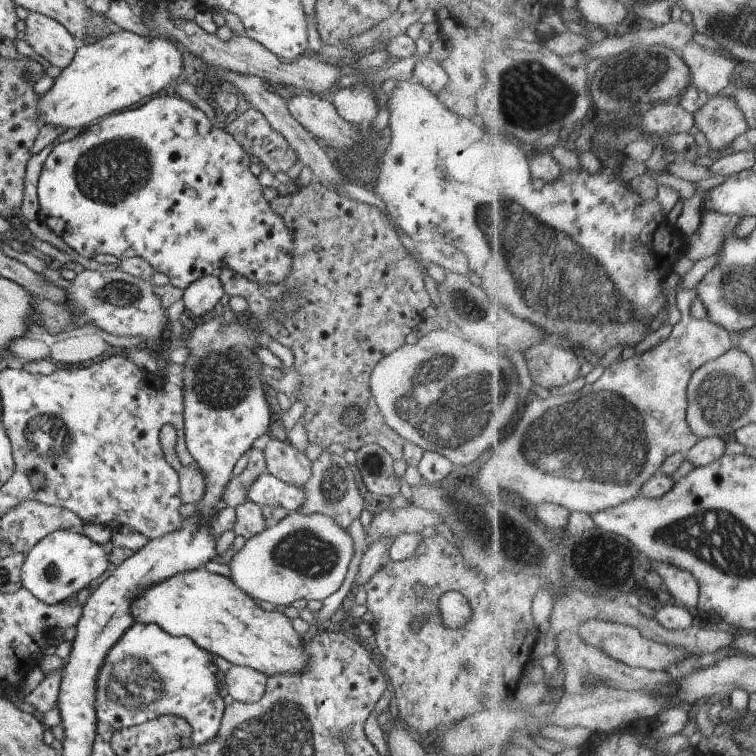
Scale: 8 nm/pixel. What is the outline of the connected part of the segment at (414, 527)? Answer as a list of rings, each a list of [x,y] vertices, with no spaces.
[[[413,504],[405,508],[383,509],[373,515],[365,531],[364,548],[369,548],[379,538],[398,537],[400,534],[419,533],[424,528],[441,524],[443,520],[437,518],[434,512],[422,509]]]

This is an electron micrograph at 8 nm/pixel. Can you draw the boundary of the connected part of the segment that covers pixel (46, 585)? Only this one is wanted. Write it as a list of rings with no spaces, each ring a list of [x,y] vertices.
[[[56,530],[46,534],[27,552],[19,569],[21,587],[27,589],[39,602],[53,606],[79,590],[89,586],[107,570],[107,553],[102,546],[90,541],[81,531]]]

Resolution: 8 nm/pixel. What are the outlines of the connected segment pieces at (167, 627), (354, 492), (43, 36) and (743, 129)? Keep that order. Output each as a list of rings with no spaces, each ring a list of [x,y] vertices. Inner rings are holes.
[[[203,567],[191,572],[175,574],[163,582],[157,582],[155,586],[147,586],[147,590],[139,592],[139,596],[131,600],[131,616],[134,622],[155,624],[172,637],[189,637],[209,654],[224,658],[232,665],[252,668],[266,677],[305,672],[305,664],[307,664],[307,654],[303,652],[305,637],[295,632],[291,620],[278,608],[270,612],[264,611],[228,577],[208,572]]]
[[[323,450],[311,463],[311,478],[302,486],[305,494],[303,506],[298,508],[303,514],[319,513],[331,517],[343,530],[349,528],[349,524],[358,518],[363,510],[365,500],[360,496],[349,464],[341,455]]]
[[[29,12],[24,22],[26,44],[56,69],[65,68],[75,51],[84,44],[83,41],[79,42],[79,38],[72,38],[62,24],[42,14]]]
[[[723,94],[710,96],[709,102],[697,110],[695,120],[707,138],[709,153],[730,149],[750,129],[737,100]]]

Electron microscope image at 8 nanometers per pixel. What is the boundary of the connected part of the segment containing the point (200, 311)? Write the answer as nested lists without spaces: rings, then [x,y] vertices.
[[[202,276],[199,280],[191,282],[183,291],[183,308],[189,311],[188,317],[198,323],[202,319],[201,316],[213,310],[223,293],[218,277]]]

